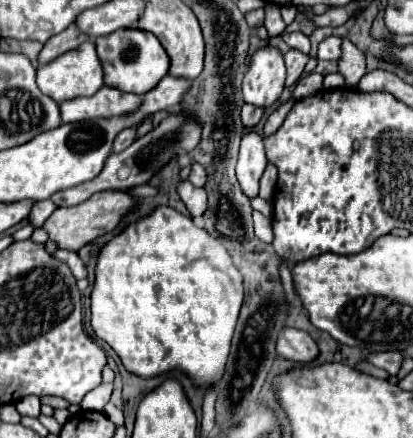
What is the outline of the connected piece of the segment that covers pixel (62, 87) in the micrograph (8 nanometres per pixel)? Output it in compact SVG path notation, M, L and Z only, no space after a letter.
M85 41L77 49L63 53L63 57L57 57L55 61L41 65L37 69L37 85L47 97L55 99L57 103L75 99L81 95L95 95L99 91L99 87L103 85L103 69L101 69L97 53L95 53L95 43Z

